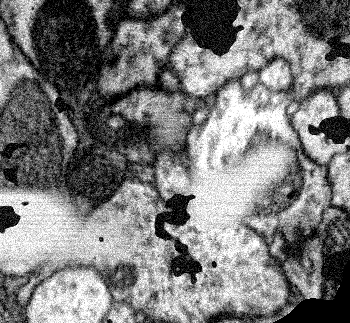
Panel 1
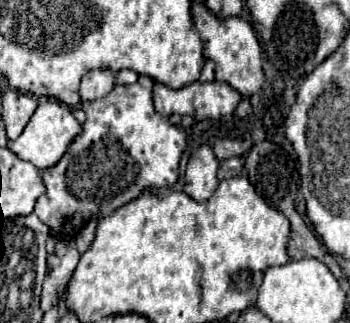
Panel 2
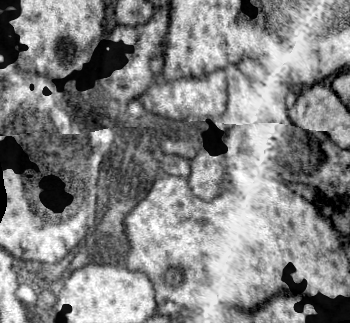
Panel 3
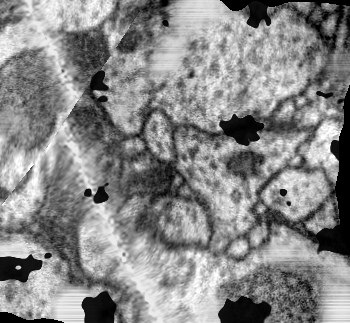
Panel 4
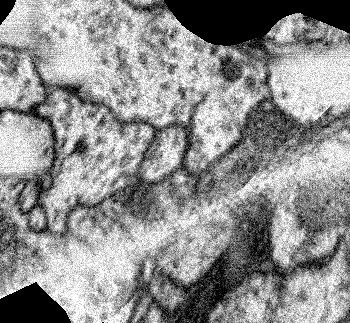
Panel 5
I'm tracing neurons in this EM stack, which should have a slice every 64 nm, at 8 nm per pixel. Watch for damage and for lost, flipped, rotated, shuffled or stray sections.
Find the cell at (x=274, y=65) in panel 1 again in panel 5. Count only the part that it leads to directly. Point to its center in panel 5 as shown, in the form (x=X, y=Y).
(x=30, y=193)

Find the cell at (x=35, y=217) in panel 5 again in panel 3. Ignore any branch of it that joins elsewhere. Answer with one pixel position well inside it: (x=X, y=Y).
(x=250, y=69)

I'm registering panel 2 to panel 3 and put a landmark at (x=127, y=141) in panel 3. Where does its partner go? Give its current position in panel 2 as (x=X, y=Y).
(x=272, y=139)

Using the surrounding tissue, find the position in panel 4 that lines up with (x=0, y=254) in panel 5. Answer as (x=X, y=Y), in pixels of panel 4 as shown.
(x=265, y=293)

